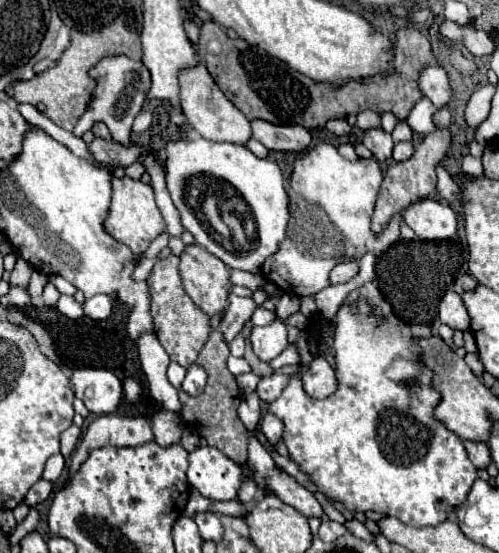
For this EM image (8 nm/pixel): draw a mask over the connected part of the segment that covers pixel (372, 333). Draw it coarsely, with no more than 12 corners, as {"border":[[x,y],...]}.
{"border":[[336,312],[338,390],[270,404],[328,500],[442,524],[476,476],[418,336]]}

